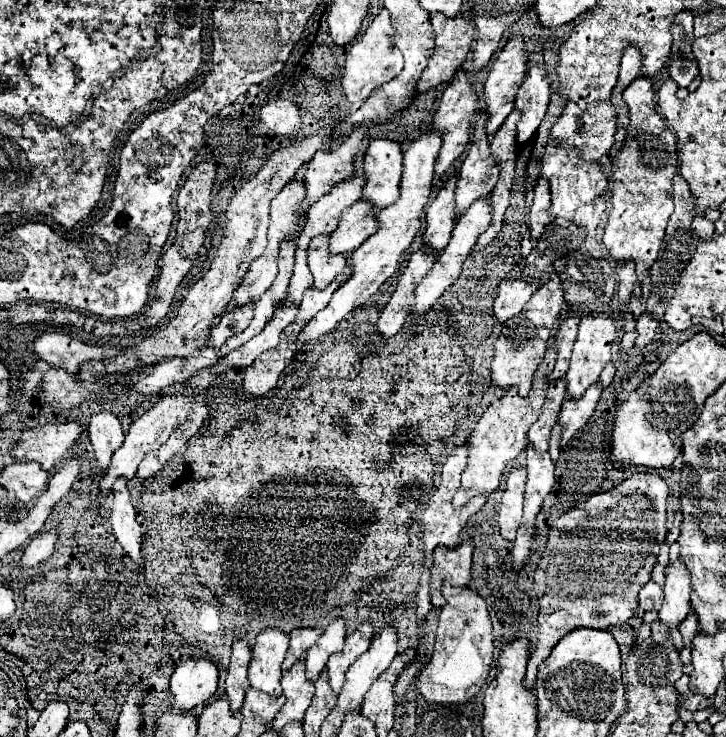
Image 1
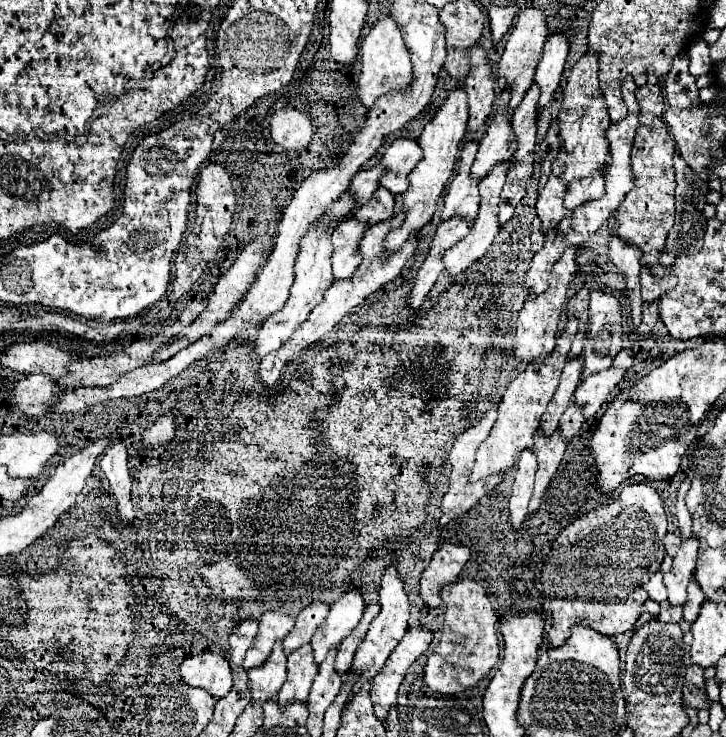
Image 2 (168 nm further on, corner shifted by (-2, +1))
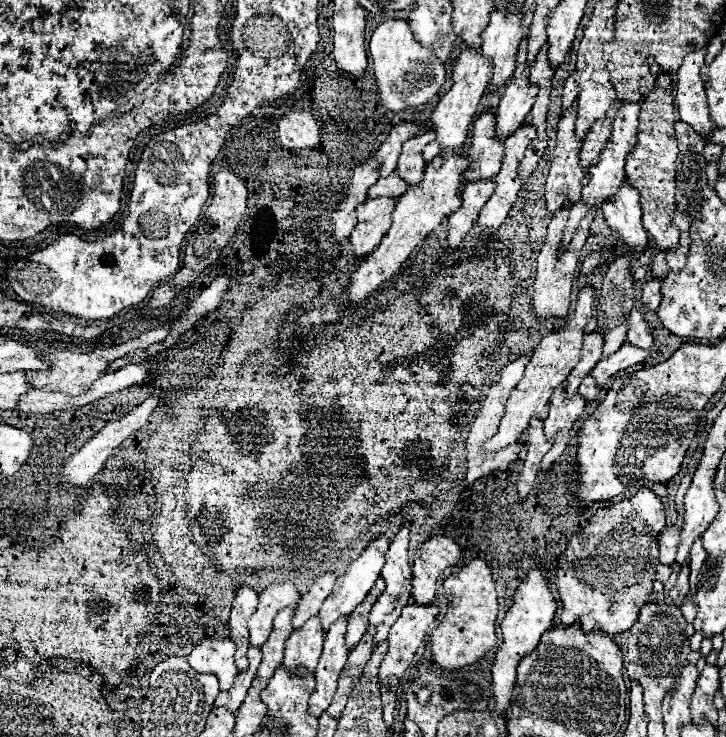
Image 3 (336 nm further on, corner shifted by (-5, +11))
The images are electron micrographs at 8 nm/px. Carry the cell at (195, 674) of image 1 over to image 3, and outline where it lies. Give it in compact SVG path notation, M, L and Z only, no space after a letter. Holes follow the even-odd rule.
M204 639L198 643L188 661L198 673L214 673L220 679L220 689L228 691L234 685L234 677L238 673L234 663L236 645L232 639Z

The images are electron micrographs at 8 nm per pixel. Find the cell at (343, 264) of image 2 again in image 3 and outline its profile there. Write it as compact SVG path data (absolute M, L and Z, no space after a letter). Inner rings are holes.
M378 197L378 199L368 199L356 209L358 223L350 235L354 255L366 257L380 245L384 233L388 233L392 225L390 215L392 215L392 209L396 207L396 201L398 199L392 199L392 197Z

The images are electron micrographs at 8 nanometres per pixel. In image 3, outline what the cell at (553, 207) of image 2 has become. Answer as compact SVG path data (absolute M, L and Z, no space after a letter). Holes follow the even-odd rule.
M572 103L564 113L557 125L556 147L554 157L550 163L550 173L548 173L548 183L546 183L546 203L548 211L556 213L562 209L566 203L578 203L580 201L580 191L582 191L582 177L586 175L584 167L580 165L580 147L582 141L576 141L574 133L574 123L577 117L577 104Z

